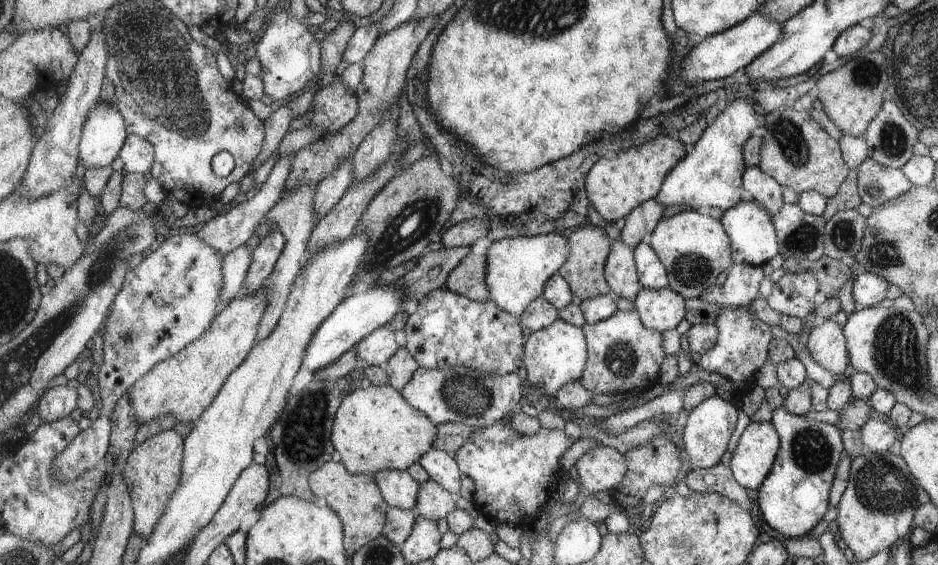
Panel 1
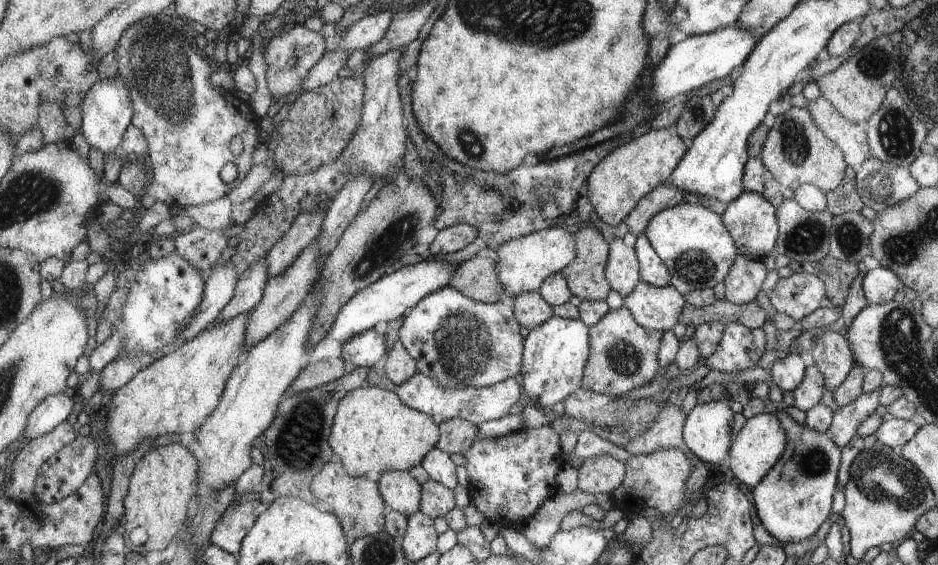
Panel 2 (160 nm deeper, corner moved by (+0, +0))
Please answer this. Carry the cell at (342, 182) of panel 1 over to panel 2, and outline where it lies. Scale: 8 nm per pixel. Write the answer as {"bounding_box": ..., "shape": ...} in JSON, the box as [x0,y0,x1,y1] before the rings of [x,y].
{"bounding_box":[267,211,326,276],"shape":[[[326,211],[304,212],[298,217],[292,224],[291,231],[267,253],[268,276],[282,275],[282,272],[300,256],[300,252],[316,239],[322,228]]]}

